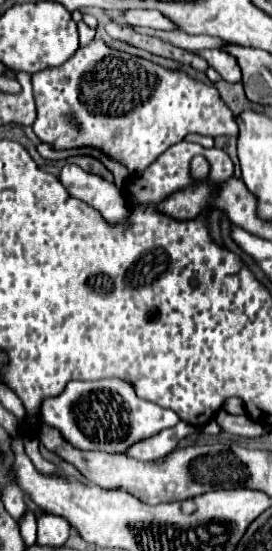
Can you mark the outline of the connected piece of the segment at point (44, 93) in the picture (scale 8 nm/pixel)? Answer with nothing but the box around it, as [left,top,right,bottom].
[32,39,238,173]

